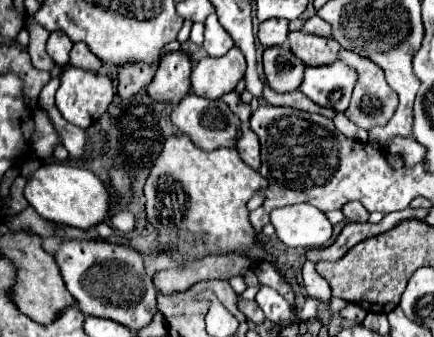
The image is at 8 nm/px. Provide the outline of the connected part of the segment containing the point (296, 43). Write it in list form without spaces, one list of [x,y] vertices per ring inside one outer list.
[[[302,30],[288,34],[288,44],[306,66],[322,66],[338,58],[340,44],[334,38],[306,34]]]

